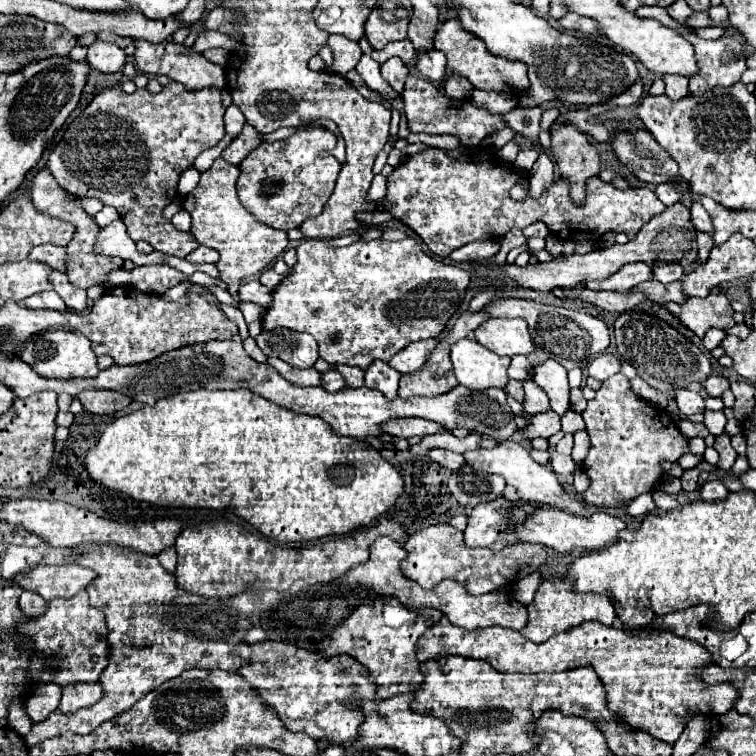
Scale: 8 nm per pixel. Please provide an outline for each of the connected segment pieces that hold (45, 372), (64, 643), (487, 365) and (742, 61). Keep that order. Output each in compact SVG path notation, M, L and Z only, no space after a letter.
M46 330L46 332L34 334L24 342L20 358L44 378L64 378L64 380L78 378L78 376L94 378L100 372L96 364L96 354L90 348L90 340L70 330Z
M82 590L72 598L56 598L50 602L48 612L40 616L40 620L32 618L28 624L20 624L16 628L16 634L28 636L32 640L34 656L30 666L30 676L34 678L34 686L42 682L54 682L58 686L76 684L76 682L98 682L100 672L104 666L108 666L108 644L106 644L106 624L104 614L88 604L88 594Z
M462 338L452 344L450 358L458 382L470 390L506 388L510 358L498 356L476 340Z
M680 30L680 36L694 44L698 76L690 78L690 94L702 94L714 86L732 86L746 70L746 50L734 36L718 40L702 40L690 30Z

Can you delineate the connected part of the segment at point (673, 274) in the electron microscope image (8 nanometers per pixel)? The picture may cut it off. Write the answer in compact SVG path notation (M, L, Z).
M666 264L666 266L654 268L654 278L664 284L680 280L682 274L684 274L684 268L680 264Z

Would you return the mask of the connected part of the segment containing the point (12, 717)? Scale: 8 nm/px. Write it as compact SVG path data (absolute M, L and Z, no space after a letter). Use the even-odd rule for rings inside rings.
M16 700L14 706L10 708L8 712L8 724L12 730L16 730L20 736L26 736L32 728L32 722L28 722L28 714L24 710L24 704L22 700Z

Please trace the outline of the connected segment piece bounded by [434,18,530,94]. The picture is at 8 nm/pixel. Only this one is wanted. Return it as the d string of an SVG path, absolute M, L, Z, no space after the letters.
M456 18L440 24L436 28L436 36L434 36L434 48L444 52L448 58L448 68L446 74L440 82L440 86L446 84L446 80L450 80L452 76L464 76L474 88L478 90L494 90L494 92L512 92L512 94L520 94L524 90L528 90L528 66L524 62L510 62L498 56L492 56L486 48L484 42L476 36L472 36L470 32L464 32L458 24Z

